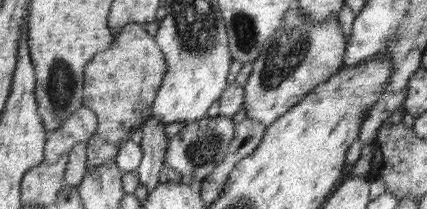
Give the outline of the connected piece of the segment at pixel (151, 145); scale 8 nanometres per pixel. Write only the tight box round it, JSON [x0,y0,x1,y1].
[136,115,169,192]

